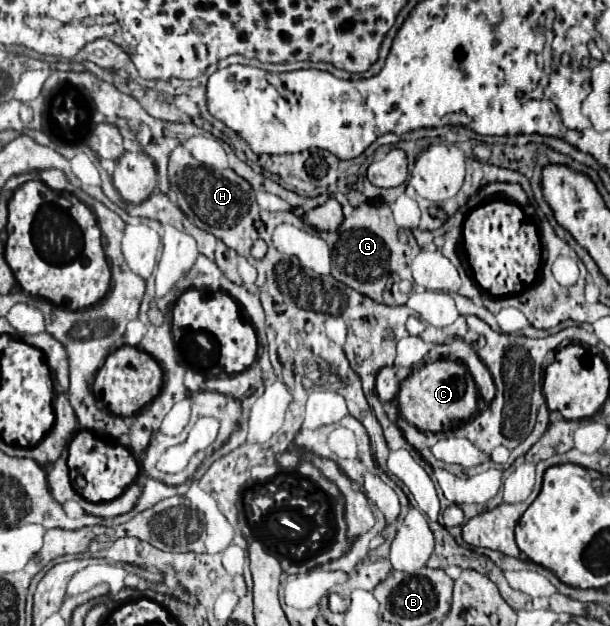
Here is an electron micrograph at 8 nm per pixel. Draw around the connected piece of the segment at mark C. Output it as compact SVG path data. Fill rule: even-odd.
M440 359L432 363L424 363L422 367L414 369L410 377L402 383L398 393L398 405L402 417L416 425L420 431L448 431L458 423L468 421L478 403L478 387L468 371L466 365L450 359Z

